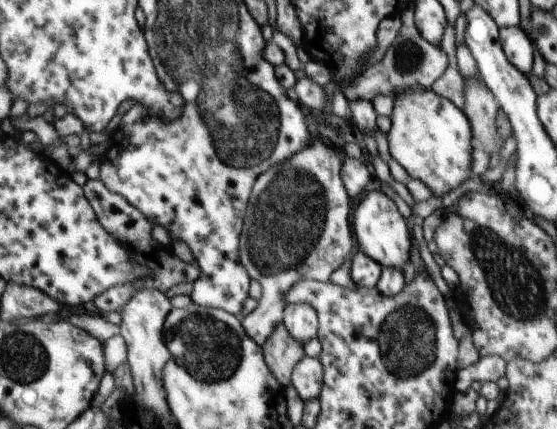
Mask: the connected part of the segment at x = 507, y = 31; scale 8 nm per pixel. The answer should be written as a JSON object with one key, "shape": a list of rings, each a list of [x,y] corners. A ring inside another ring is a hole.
{"shape":[[[520,26],[500,27],[499,41],[510,63],[528,77],[527,74],[532,70],[534,51],[527,33]]]}

